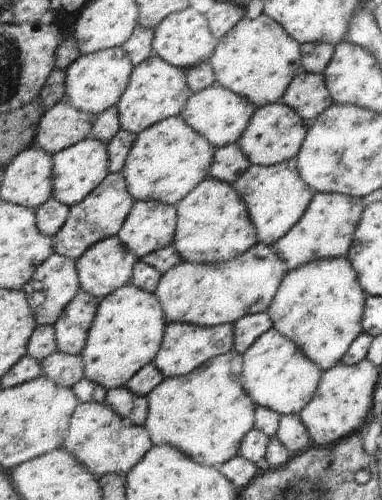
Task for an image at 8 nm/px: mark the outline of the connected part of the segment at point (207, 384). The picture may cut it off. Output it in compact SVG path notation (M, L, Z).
M233 351L214 357L193 373L166 378L147 396L150 408L145 426L154 445L172 445L197 463L213 467L222 466L237 456L243 439L255 428L259 406L244 387L243 368L243 356Z

